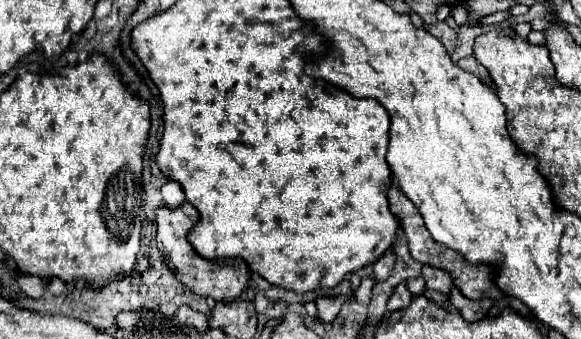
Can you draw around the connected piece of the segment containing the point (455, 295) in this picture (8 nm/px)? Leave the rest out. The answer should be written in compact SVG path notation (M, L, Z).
M454 286L448 294L450 298L450 304L464 316L464 320L468 322L476 322L476 320L482 320L486 316L486 312L492 308L492 300L490 298L484 298L484 300L468 300L464 298L458 288Z

